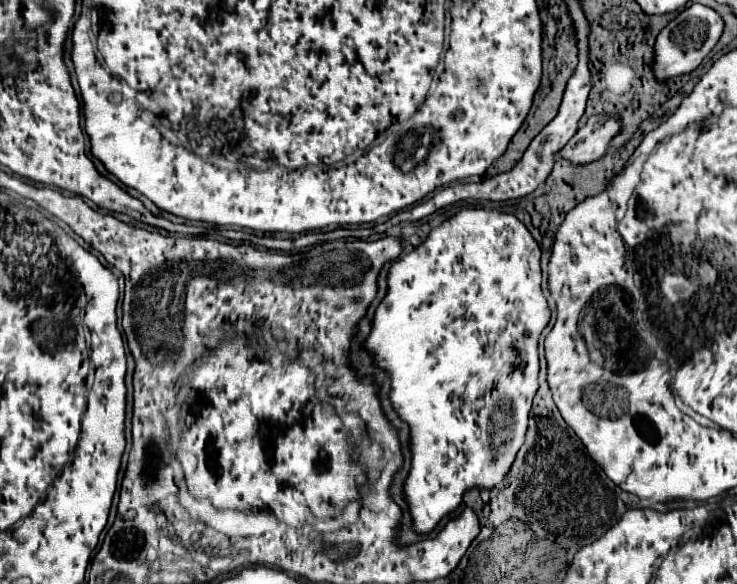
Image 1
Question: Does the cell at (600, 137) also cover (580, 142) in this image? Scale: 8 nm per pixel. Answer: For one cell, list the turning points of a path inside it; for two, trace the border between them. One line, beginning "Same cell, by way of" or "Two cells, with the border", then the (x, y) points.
Same cell, by way of (591, 141)

